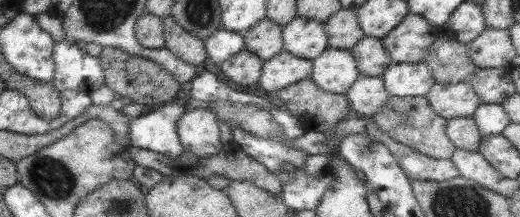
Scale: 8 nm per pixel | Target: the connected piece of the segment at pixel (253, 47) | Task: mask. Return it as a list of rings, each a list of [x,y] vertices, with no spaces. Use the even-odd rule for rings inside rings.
[[[265,18],[259,20],[242,33],[244,48],[266,61],[282,51],[281,33],[282,26]]]

